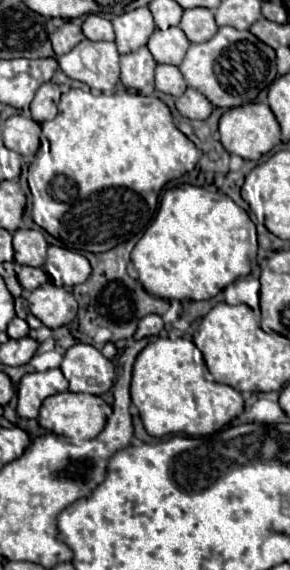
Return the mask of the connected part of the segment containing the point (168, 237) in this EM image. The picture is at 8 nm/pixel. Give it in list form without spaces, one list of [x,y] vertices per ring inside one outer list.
[[[182,184],[162,194],[156,220],[132,250],[132,264],[146,292],[154,296],[180,302],[208,300],[218,292],[222,292],[228,284],[232,284],[240,276],[248,276],[251,266],[249,254],[256,254],[257,251],[256,226],[250,220],[250,216],[238,204],[234,204],[232,198],[228,198],[219,189],[214,191],[213,188],[207,190],[205,187]]]

